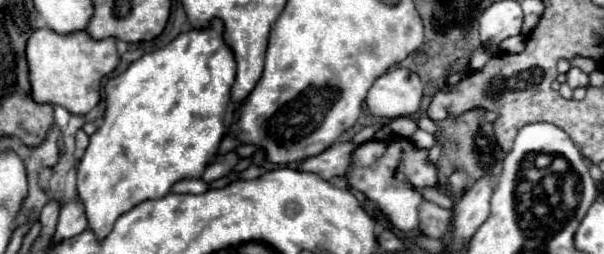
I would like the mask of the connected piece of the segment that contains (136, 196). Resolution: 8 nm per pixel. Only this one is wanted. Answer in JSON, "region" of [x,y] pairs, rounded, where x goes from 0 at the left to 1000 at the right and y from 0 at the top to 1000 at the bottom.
{"region":[[[351,75],[341,106],[334,114],[315,114],[308,130],[298,130],[291,154],[285,154],[275,185],[265,185],[252,209],[242,209],[235,217],[232,232],[225,232],[205,287],[179,311],[172,358],[175,358],[175,453],[172,453],[172,476],[169,492],[162,500],[162,516],[149,539],[149,571],[139,602],[139,618],[132,626],[132,650],[129,650],[129,768],[142,815],[142,854],[146,854],[146,886],[149,902],[162,925],[162,933],[175,933],[182,909],[185,909],[185,886],[189,870],[215,831],[222,807],[235,799],[235,791],[245,791],[245,783],[262,783],[262,776],[272,776],[281,760],[281,736],[298,713],[298,705],[331,705],[344,634],[358,610],[358,587],[374,524],[374,492],[371,492],[371,461],[374,461],[374,429],[377,429],[377,406],[381,406],[381,350],[387,335],[387,303],[391,303],[391,240],[387,240],[387,217],[381,201],[381,185],[371,169],[371,106],[368,106],[368,83],[364,75]]]}

